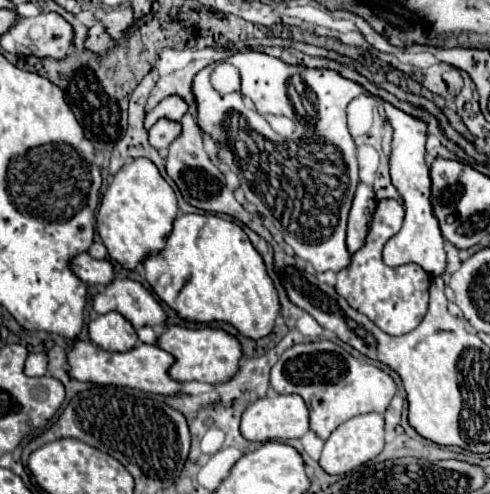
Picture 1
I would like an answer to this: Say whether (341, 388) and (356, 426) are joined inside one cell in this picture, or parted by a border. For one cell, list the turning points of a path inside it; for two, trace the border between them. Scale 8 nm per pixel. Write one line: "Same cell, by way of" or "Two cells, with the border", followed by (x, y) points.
Two cells, with the border (325, 440), (331, 436), (331, 433), (341, 423), (345, 423), (351, 417), (372, 412), (383, 414)

